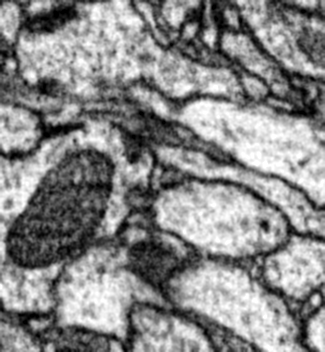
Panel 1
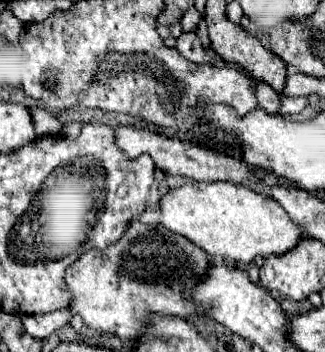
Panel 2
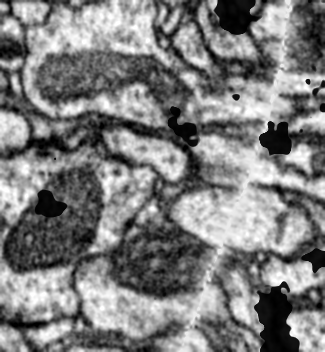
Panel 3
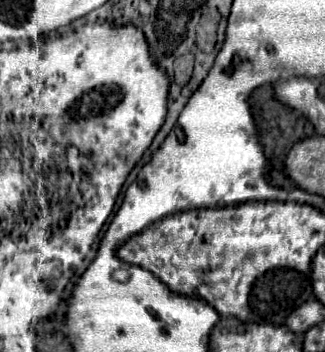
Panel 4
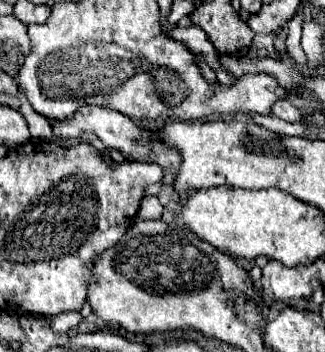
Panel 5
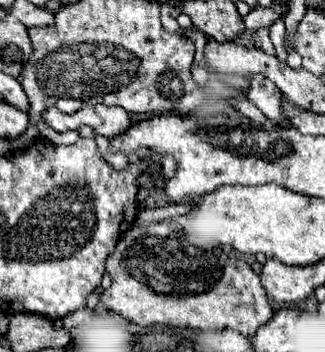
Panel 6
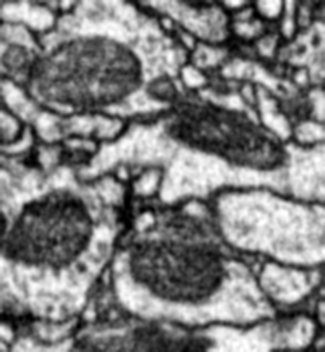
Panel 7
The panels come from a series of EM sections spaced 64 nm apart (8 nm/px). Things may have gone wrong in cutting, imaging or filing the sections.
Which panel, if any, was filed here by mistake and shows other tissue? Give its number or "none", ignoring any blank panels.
4

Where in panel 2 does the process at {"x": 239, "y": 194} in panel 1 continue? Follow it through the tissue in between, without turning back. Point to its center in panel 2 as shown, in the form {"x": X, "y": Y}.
{"x": 229, "y": 221}

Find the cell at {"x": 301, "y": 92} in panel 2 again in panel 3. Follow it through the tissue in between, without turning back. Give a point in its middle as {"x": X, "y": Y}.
{"x": 146, "y": 86}

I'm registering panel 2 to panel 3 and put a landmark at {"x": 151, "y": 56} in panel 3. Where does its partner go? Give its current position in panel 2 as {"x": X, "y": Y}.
{"x": 153, "y": 51}

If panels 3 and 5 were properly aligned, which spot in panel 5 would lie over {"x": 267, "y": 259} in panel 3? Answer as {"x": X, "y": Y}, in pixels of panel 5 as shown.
{"x": 267, "y": 264}

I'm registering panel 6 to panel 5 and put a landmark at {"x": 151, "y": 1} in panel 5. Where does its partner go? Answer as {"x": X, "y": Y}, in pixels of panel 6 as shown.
{"x": 152, "y": 1}

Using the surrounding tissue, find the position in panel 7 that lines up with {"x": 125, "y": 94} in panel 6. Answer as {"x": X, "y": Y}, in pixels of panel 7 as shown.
{"x": 124, "y": 97}

